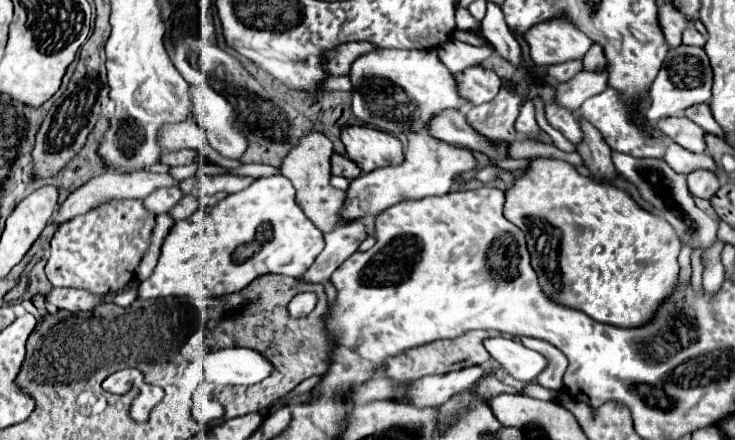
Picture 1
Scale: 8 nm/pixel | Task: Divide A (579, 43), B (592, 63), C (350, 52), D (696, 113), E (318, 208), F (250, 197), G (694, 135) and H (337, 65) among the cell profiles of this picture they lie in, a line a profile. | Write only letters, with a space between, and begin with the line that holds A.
A
B
C H
D
E
F
G

